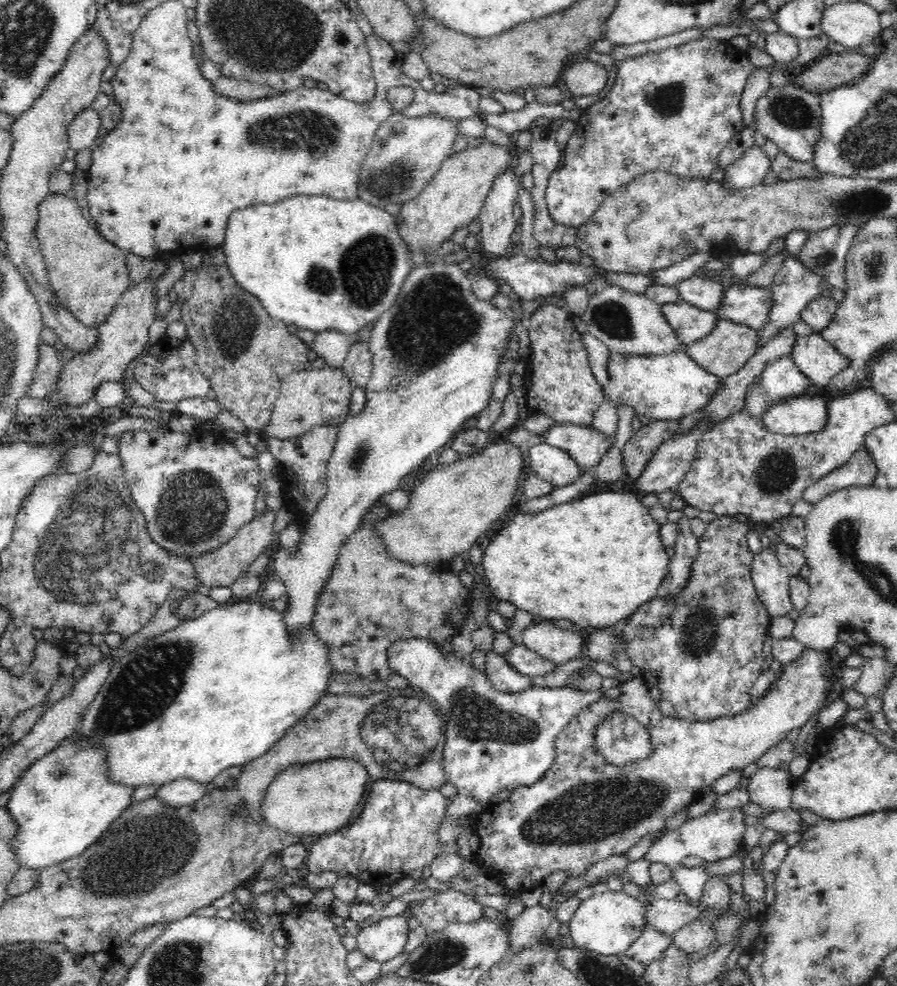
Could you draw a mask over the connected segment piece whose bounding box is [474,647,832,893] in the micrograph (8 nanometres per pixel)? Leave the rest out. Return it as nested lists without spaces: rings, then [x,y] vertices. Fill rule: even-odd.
[[[808,647],[800,654],[800,658],[782,668],[763,697],[747,711],[707,722],[680,720],[675,716],[663,717],[649,695],[649,686],[643,677],[627,680],[620,686],[617,699],[602,698],[590,704],[558,733],[553,765],[542,778],[534,784],[515,788],[478,813],[476,819],[483,822],[481,827],[480,823],[474,826],[481,842],[475,862],[482,865],[486,875],[497,877],[505,888],[522,893],[542,886],[544,878],[554,872],[566,872],[568,879],[576,878],[610,856],[625,855],[641,838],[660,831],[668,818],[681,808],[688,807],[704,786],[710,786],[724,774],[736,773],[750,762],[757,761],[769,748],[786,739],[788,732],[803,727],[826,700],[832,672],[830,654]],[[611,712],[630,714],[646,727],[654,747],[648,758],[626,762],[624,766],[606,762],[593,744],[593,734]]]

